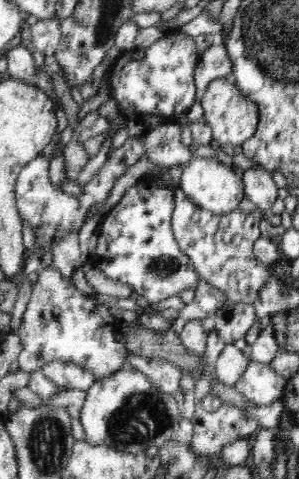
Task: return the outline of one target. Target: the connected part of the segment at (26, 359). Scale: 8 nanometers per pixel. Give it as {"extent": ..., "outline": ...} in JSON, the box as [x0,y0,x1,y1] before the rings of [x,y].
{"extent":[17,264,128,378],"outline":[[[49,264],[39,271],[17,332],[22,344],[19,370],[32,373],[46,362],[60,360],[79,364],[97,378],[109,376],[127,364],[128,349],[115,338],[120,328],[109,307],[99,305],[93,296],[83,295],[71,279]]]}

